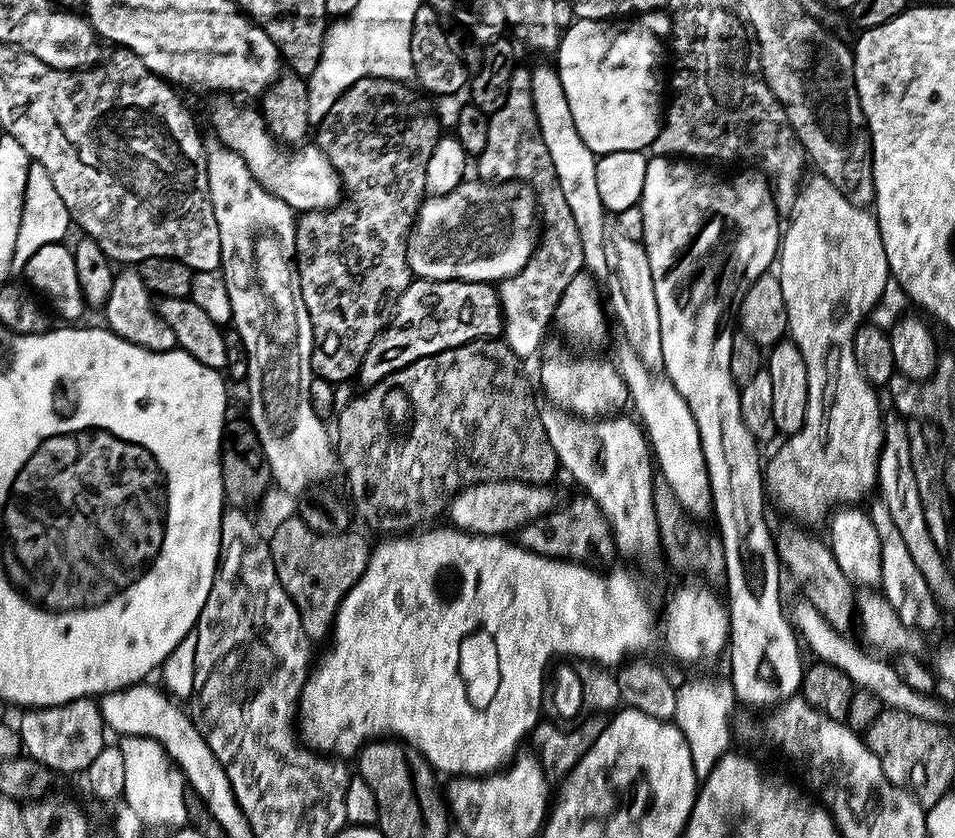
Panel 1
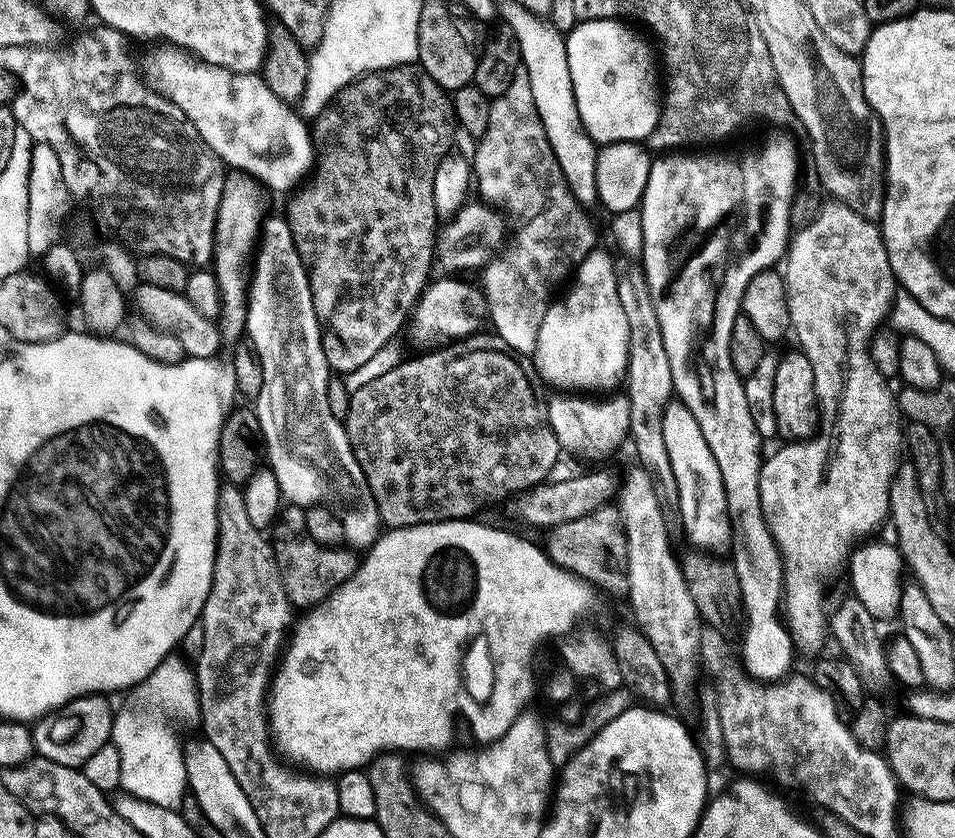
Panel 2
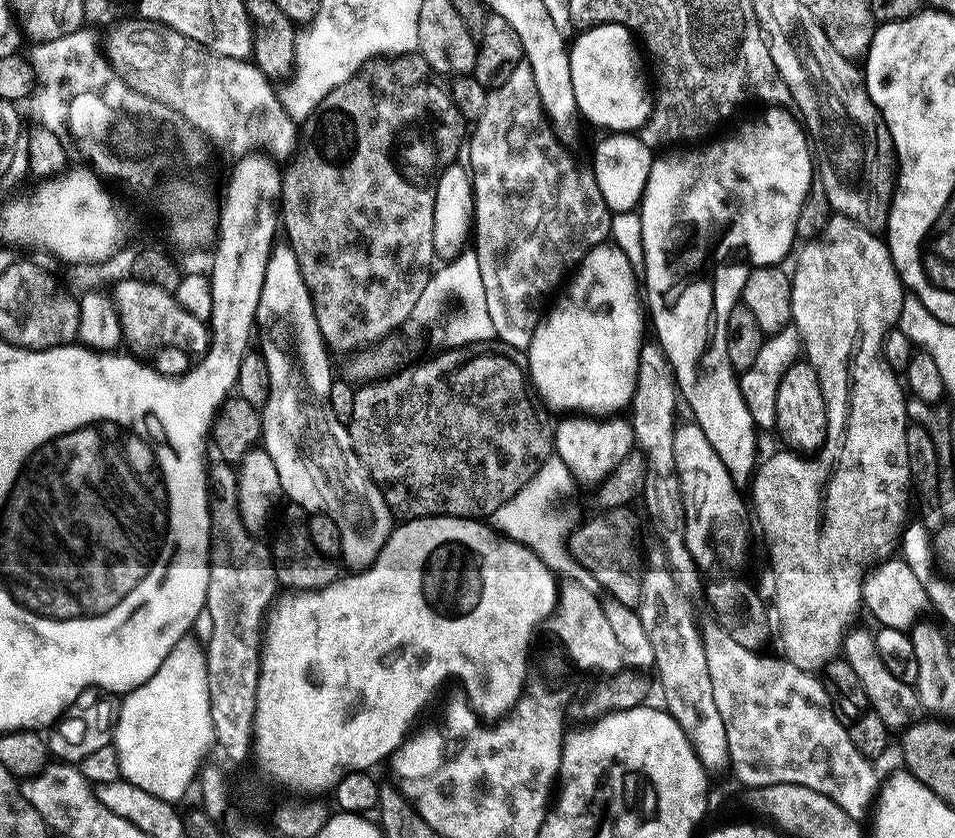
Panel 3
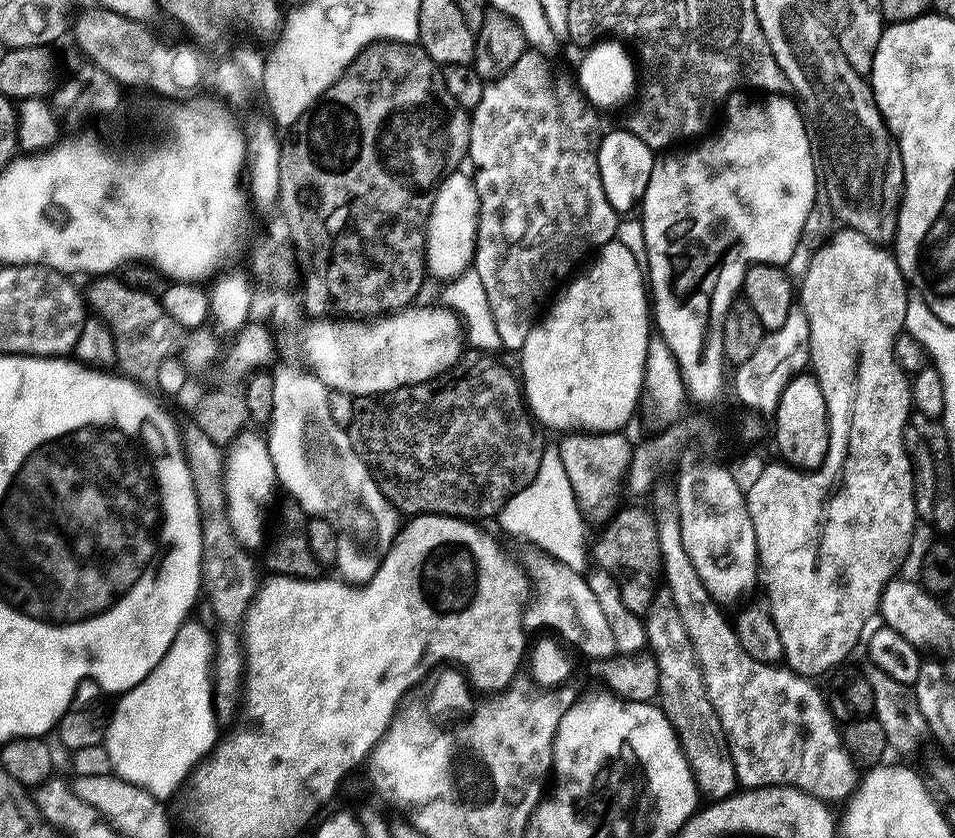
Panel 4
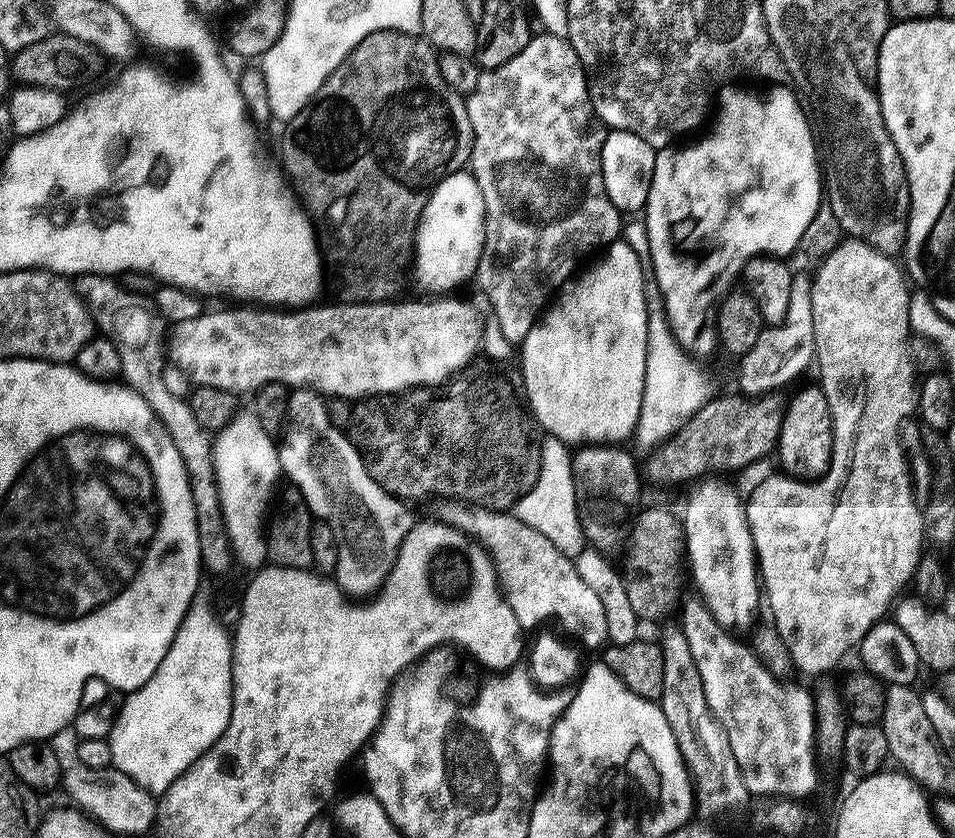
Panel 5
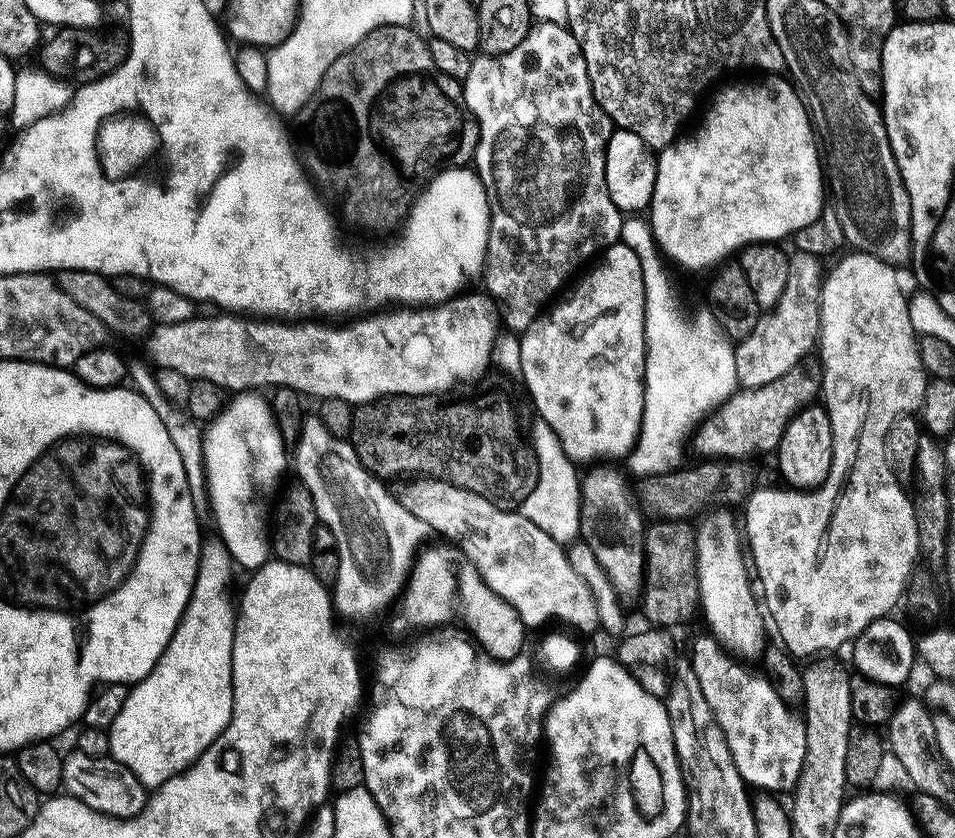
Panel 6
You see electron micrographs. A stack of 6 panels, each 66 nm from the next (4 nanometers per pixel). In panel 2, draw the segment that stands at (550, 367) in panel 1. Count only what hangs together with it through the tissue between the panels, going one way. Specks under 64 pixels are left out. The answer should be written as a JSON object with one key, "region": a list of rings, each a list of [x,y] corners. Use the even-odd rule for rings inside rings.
{"region":[[[560,394],[564,396],[552,396],[546,400],[546,411],[548,421],[558,438],[561,449],[568,448],[598,448],[600,450],[610,450],[629,439],[630,432],[630,398],[627,394],[620,396],[610,396],[614,394],[604,394],[601,400],[595,400],[592,394]]]}

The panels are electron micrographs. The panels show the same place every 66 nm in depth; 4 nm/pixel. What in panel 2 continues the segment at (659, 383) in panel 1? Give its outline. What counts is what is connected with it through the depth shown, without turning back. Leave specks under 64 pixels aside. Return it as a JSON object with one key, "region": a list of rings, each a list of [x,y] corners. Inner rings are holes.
{"region":[[[679,402],[668,403],[662,418],[662,435],[665,446],[663,455],[668,455],[668,468],[672,471],[671,479],[678,486],[678,506],[680,507],[680,526],[683,535],[688,535],[691,545],[709,550],[714,554],[724,554],[732,547],[733,513],[728,510],[726,490],[722,486],[722,470],[718,470],[718,462],[714,462],[714,454],[710,454],[710,446],[706,446],[706,438],[702,438],[702,426],[690,414],[686,405]]]}

